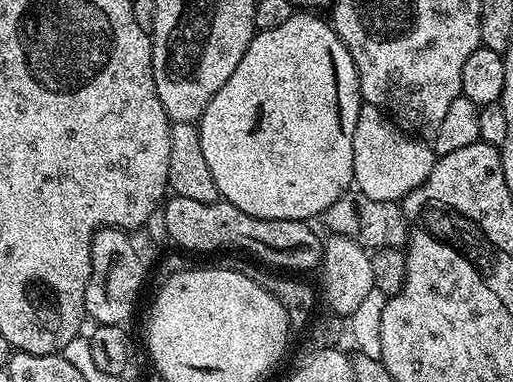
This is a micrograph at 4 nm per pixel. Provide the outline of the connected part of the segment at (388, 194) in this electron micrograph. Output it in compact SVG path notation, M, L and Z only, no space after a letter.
M362 104L353 136L353 179L356 192L367 195L367 199L399 203L407 194L415 191L415 187L422 185L427 175L431 175L434 160L435 154L424 140L406 133L392 117L386 114L385 110L374 105Z

